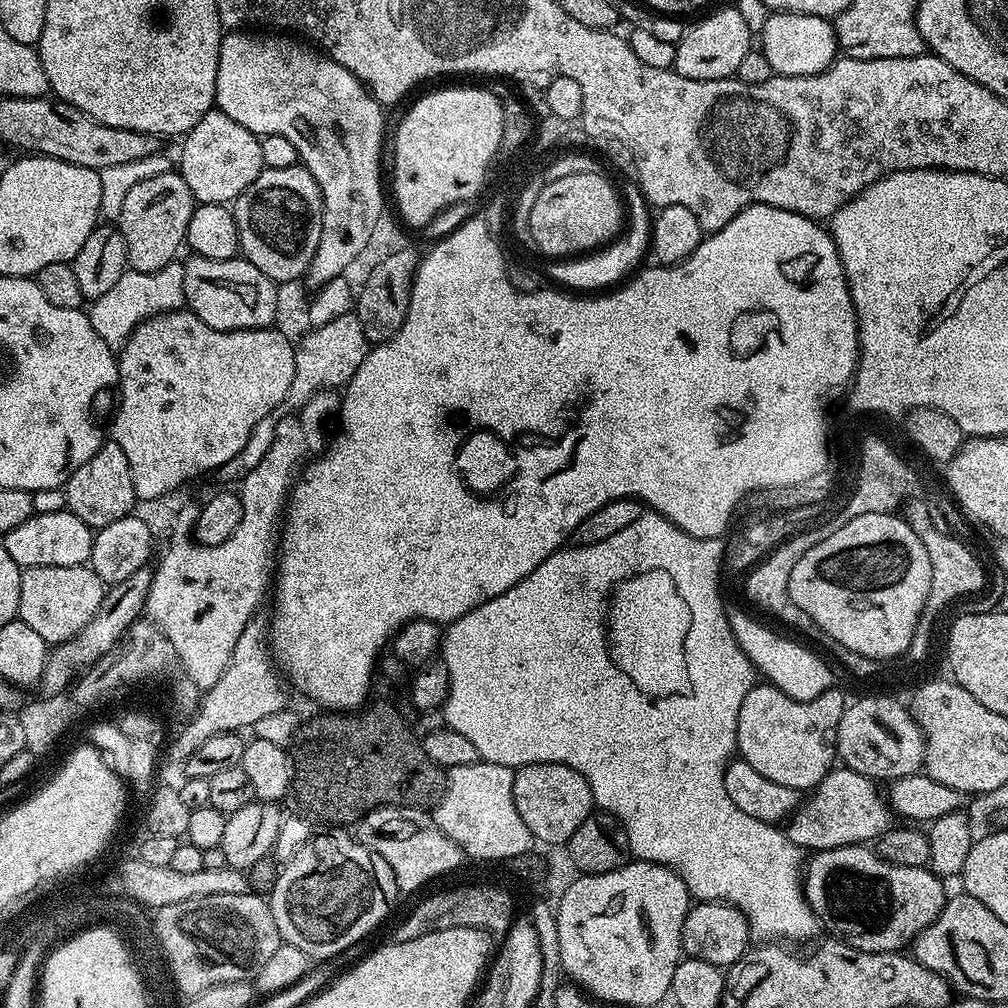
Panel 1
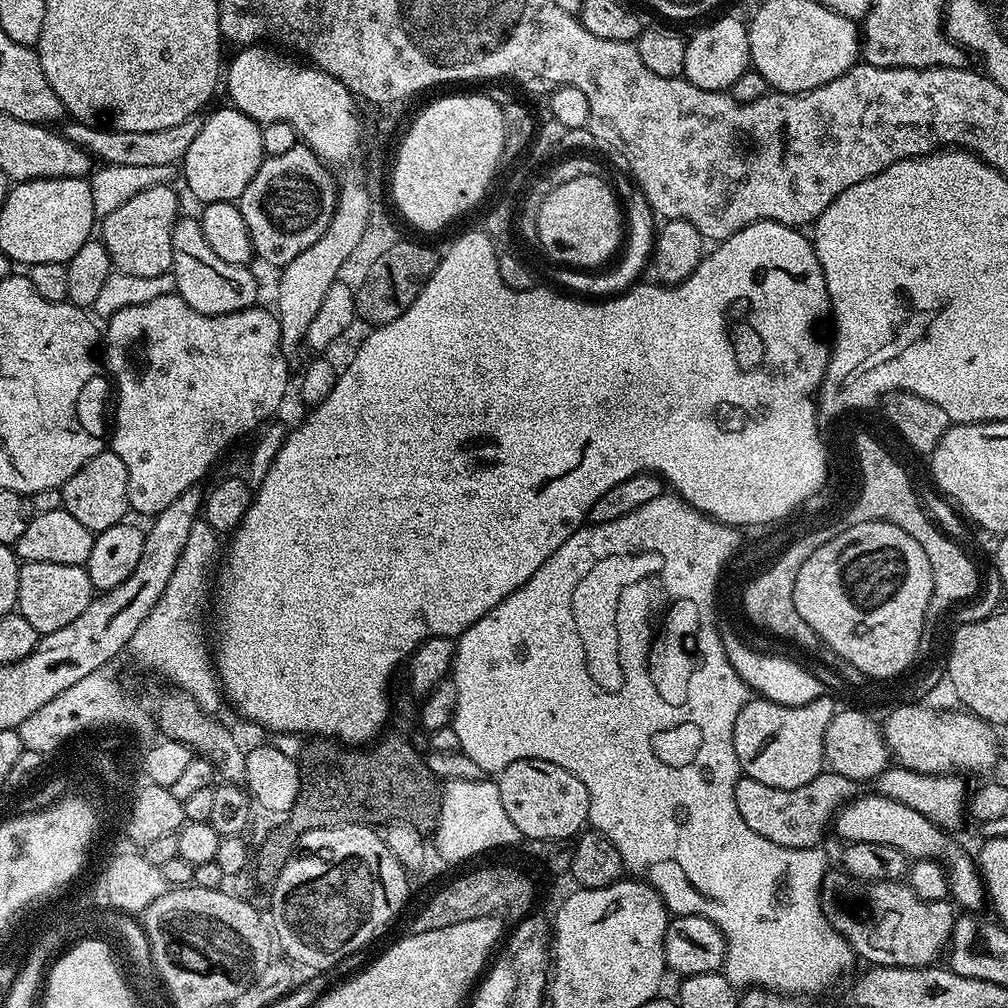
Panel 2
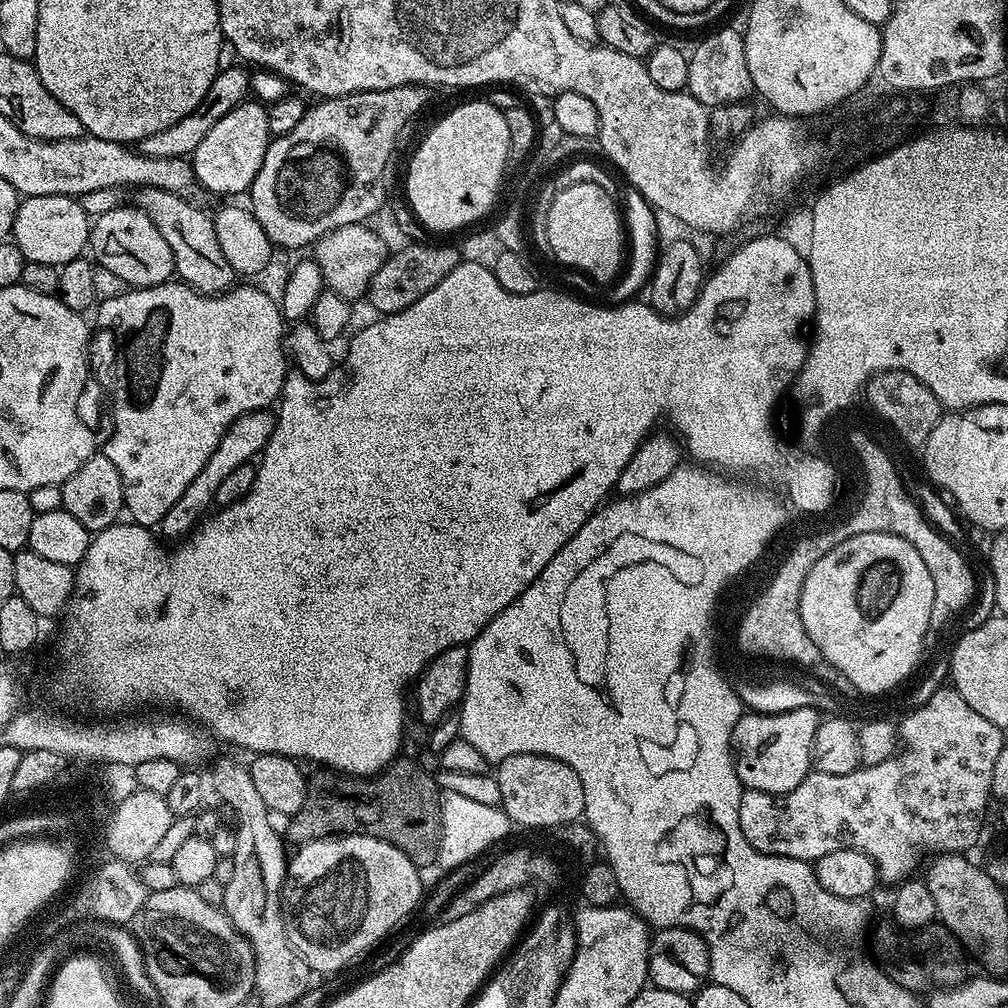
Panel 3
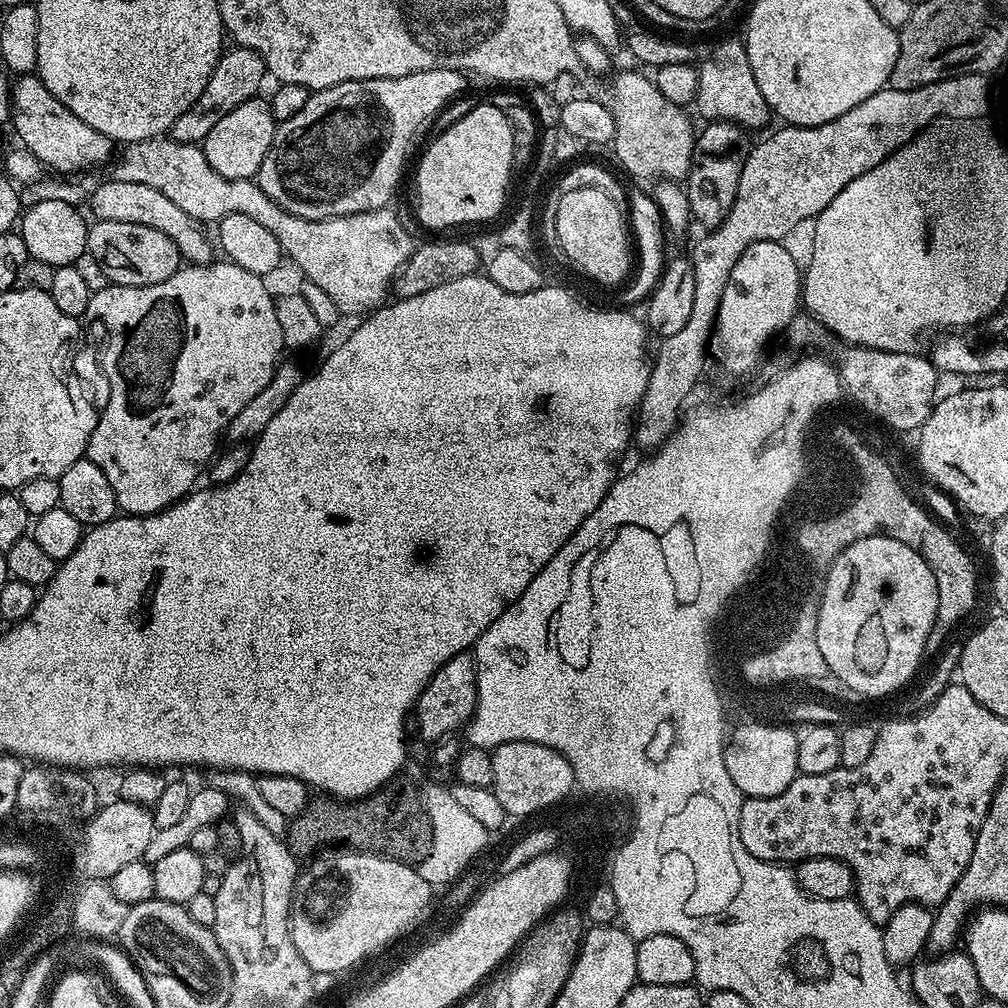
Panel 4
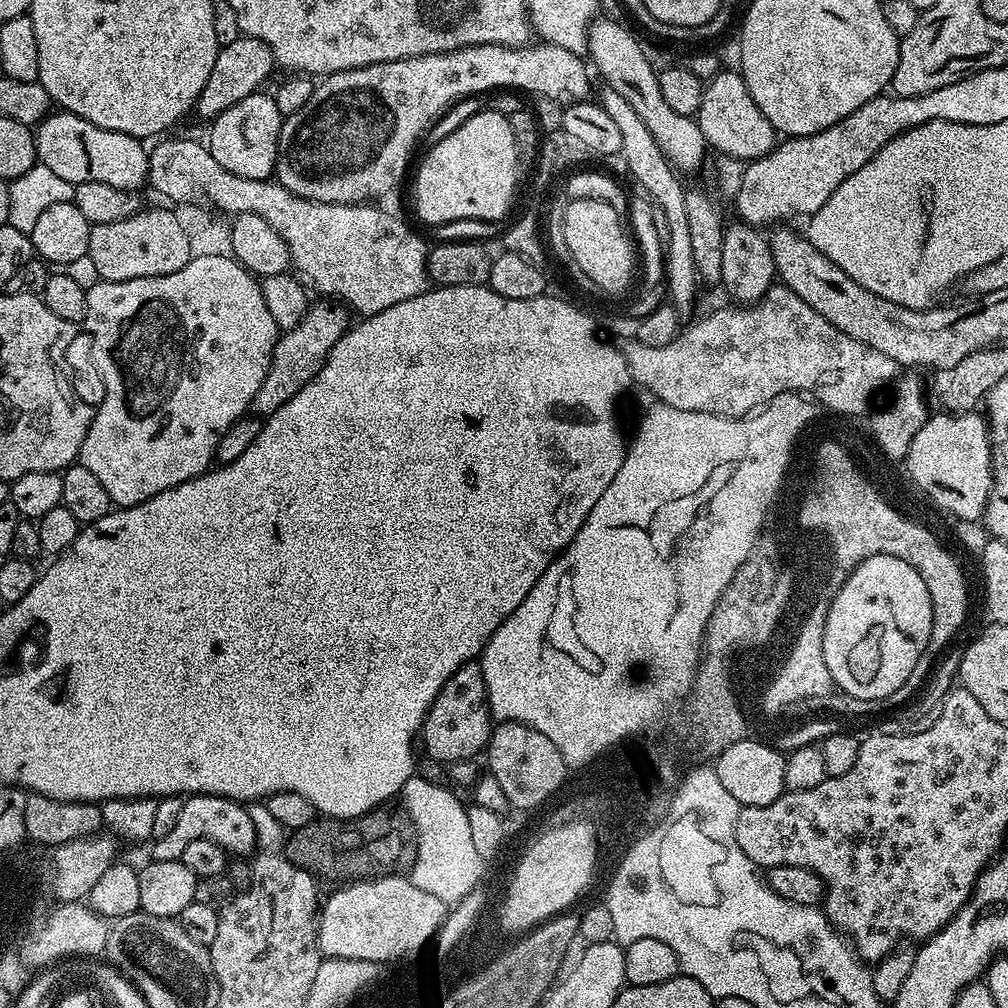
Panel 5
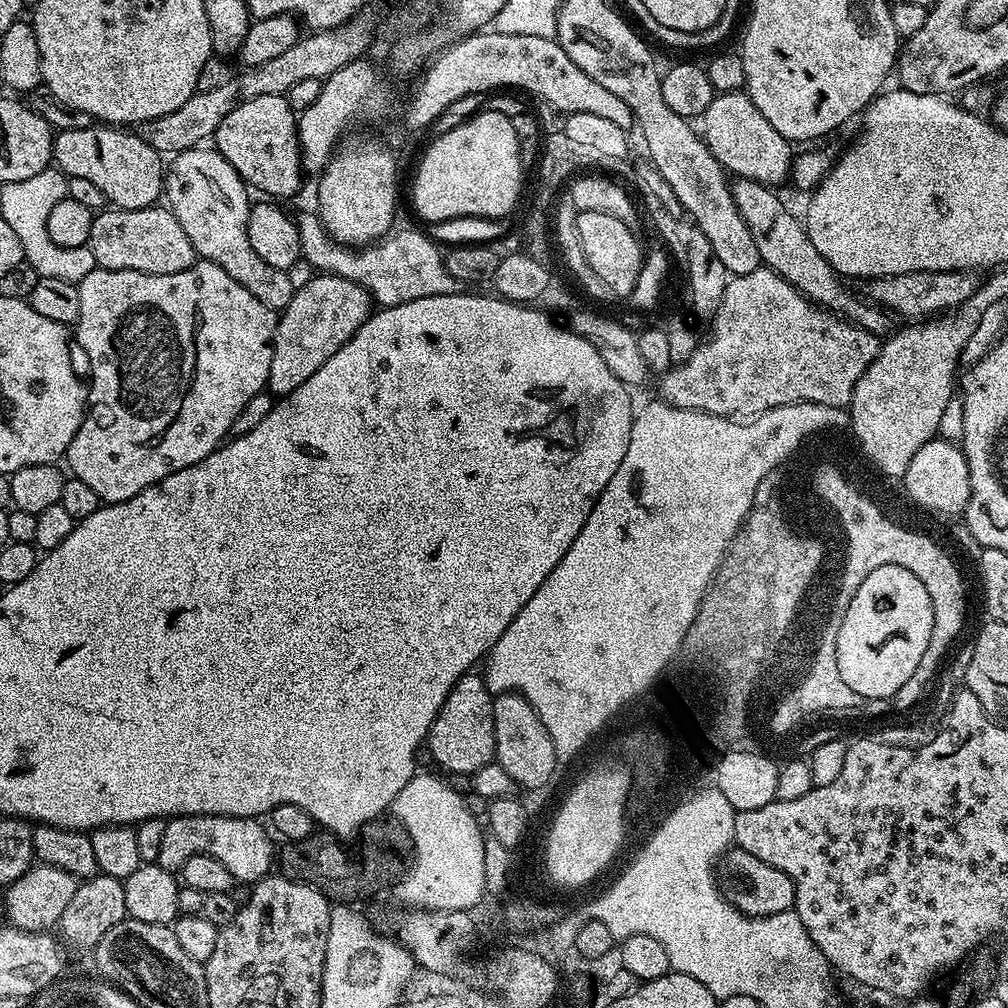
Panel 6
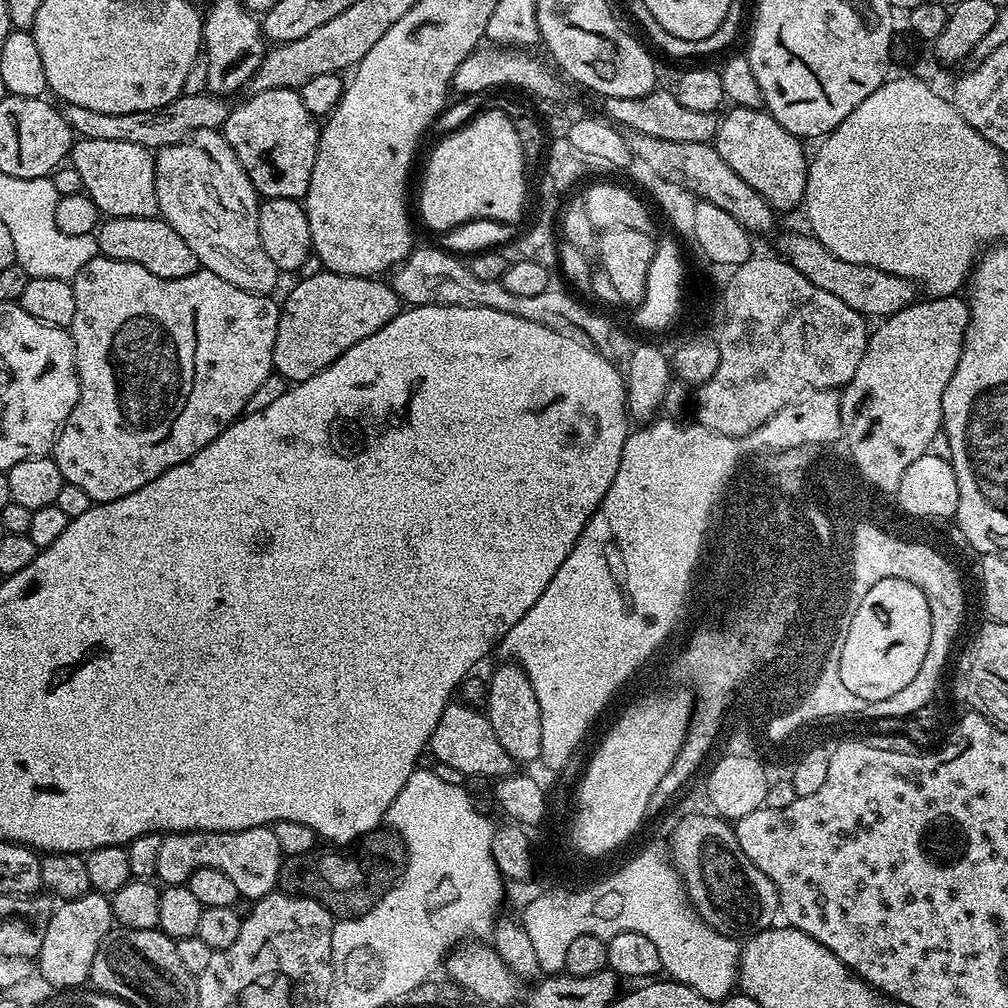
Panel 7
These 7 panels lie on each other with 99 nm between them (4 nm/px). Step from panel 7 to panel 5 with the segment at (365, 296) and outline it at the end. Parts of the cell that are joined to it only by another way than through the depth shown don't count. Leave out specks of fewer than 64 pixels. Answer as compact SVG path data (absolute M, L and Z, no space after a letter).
M324 302L328 304L313 303L308 312L290 331L283 333L277 339L276 348L272 351L272 361L268 367L266 378L262 386L258 386L258 394L254 394L251 411L261 418L273 416L275 412L281 411L314 374L326 362L330 350L350 327L350 312L345 305L339 302Z

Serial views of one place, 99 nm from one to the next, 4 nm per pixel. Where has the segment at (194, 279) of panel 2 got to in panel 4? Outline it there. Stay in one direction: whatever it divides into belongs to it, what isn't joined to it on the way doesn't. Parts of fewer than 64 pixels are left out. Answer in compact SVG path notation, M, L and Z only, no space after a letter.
M105 178L96 189L91 189L90 195L86 200L87 207L92 207L93 217L102 222L134 222L142 226L150 226L154 230L162 230L162 234L166 234L178 246L181 257L189 265L207 266L213 263L212 248L214 252L214 244L208 236L203 232L201 221L190 218L190 214L186 214L186 210L180 209L175 202L170 202L170 198L165 198L160 191L152 189L150 186L142 186L142 182L118 182L111 178Z

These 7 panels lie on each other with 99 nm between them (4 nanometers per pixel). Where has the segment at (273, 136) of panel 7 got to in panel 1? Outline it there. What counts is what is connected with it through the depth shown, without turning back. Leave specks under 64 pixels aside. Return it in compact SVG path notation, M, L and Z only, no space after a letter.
M219 110L205 114L183 137L182 143L178 171L201 204L231 205L265 169L260 137Z

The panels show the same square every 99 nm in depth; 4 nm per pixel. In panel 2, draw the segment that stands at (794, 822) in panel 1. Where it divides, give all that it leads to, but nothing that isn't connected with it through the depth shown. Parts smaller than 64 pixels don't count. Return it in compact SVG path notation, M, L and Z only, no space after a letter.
M879 794L871 795L857 795L847 801L840 811L836 813L834 817L834 832L836 828L837 834L844 839L844 842L848 844L857 844L858 842L885 844L902 850L902 854L906 854L913 861L937 861L946 869L948 896L961 909L964 907L964 910L980 910L983 904L985 907L986 889L977 861L973 857L971 860L948 837L951 835L945 829L939 828L934 822L930 822L928 818L918 814L918 810L910 810L910 806L906 806L902 802L891 800Z

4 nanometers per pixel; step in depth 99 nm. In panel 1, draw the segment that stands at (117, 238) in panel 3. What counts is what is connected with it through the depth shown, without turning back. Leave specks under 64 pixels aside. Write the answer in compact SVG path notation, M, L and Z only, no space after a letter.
M173 170L168 173L158 174L157 177L149 178L145 181L138 182L136 186L131 187L130 192L126 195L126 200L122 202L122 210L118 219L118 227L122 238L126 242L126 254L128 255L128 268L133 272L157 272L165 268L167 264L173 263L177 259L176 251L186 244L186 237L188 234L188 227L190 226L190 218L194 214L198 201L194 198L194 194L190 190L190 186L186 186L186 178L182 178L179 171Z

